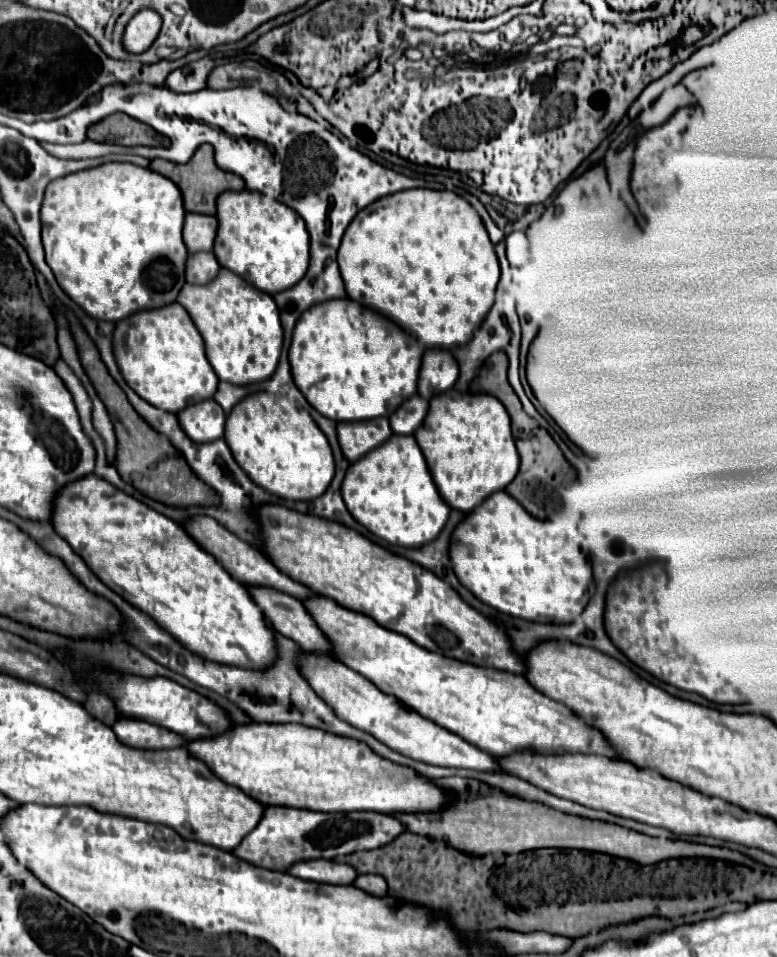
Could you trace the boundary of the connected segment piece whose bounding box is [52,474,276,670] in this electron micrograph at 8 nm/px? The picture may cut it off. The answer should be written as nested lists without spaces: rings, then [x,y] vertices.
[[[90,474],[82,480],[74,480],[74,484],[66,484],[66,488],[58,492],[58,500],[54,500],[52,524],[58,536],[62,536],[74,548],[74,552],[78,552],[82,560],[90,564],[90,570],[96,572],[96,576],[108,588],[114,588],[114,592],[118,592],[126,602],[152,616],[164,630],[168,630],[192,652],[206,660],[242,668],[266,670],[272,664],[276,656],[276,644],[262,610],[252,602],[246,588],[236,582],[214,560],[214,556],[202,552],[202,548],[174,520],[158,514],[100,476]]]

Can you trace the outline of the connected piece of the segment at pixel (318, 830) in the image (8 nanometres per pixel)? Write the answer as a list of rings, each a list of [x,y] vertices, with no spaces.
[[[268,806],[260,824],[232,850],[232,854],[260,868],[288,872],[302,860],[332,860],[350,852],[386,846],[402,832],[406,832],[406,828],[398,818],[376,812],[312,812],[288,806]]]

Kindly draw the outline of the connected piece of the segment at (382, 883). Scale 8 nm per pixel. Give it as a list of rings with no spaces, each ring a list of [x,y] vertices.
[[[362,874],[354,882],[358,888],[364,888],[366,892],[374,896],[386,896],[386,880],[376,876],[376,874]]]

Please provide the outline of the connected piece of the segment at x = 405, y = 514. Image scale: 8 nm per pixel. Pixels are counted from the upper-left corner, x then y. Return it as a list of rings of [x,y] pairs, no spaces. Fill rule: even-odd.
[[[390,436],[386,444],[374,448],[356,460],[346,470],[342,482],[342,498],[350,514],[378,538],[416,548],[432,542],[444,528],[450,506],[438,494],[438,488],[430,476],[422,450],[418,448],[414,436]]]

